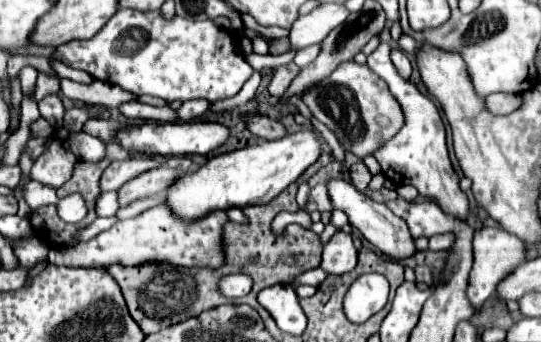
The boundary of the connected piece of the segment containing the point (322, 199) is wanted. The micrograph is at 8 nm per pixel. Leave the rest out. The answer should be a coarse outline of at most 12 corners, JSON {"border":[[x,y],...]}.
{"border":[[325,185],[309,191],[305,211],[331,209]]}

